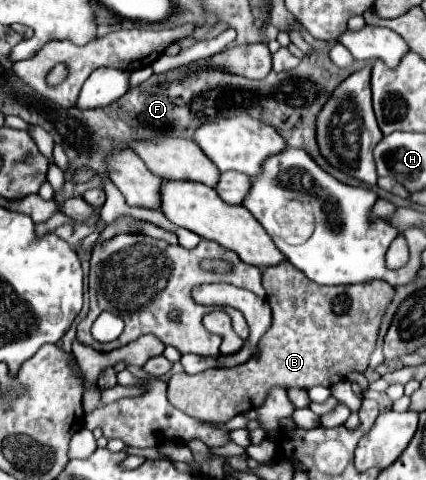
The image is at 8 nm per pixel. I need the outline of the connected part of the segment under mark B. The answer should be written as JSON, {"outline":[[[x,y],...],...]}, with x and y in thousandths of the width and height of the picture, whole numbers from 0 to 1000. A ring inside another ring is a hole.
{"outline":[[[664,544],[646,556],[617,560],[617,598],[627,606],[631,635],[641,644],[641,677],[608,710],[608,744],[587,746],[570,760],[556,765],[500,765],[462,781],[415,777],[401,785],[392,802],[392,831],[420,856],[467,873],[467,877],[500,877],[528,881],[561,860],[575,860],[589,848],[608,848],[627,827],[627,815],[646,802],[683,810],[725,810],[739,802],[777,806],[796,794],[810,794],[824,773],[852,777],[866,760],[866,740],[880,727],[880,710],[890,698],[890,673],[923,619],[923,598],[908,585],[862,585],[847,594],[786,594],[786,598],[754,598],[725,585],[702,560],[688,560],[678,544]],[[631,565],[655,565],[650,577],[631,585]]]}

